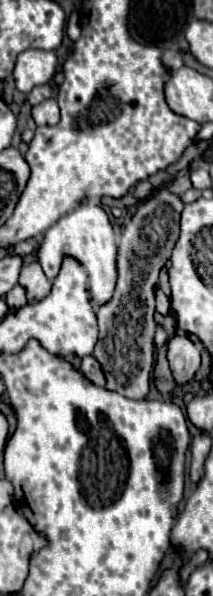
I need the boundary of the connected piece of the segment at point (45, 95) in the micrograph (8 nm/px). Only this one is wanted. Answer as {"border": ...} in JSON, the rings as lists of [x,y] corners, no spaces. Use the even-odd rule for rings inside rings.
{"border":[[[39,85],[39,87],[35,87],[35,89],[29,91],[27,101],[29,101],[31,105],[37,105],[37,103],[49,99],[49,97],[51,97],[51,87],[49,87],[49,85]]]}

